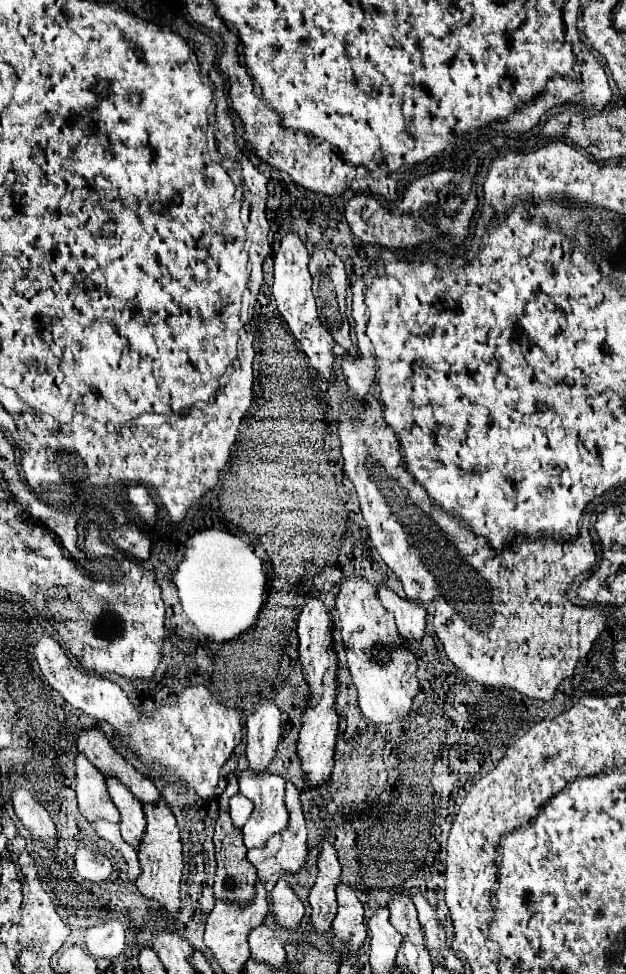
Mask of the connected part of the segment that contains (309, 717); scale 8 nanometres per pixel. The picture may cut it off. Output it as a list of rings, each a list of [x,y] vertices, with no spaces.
[[[315,594],[307,596],[307,604],[299,614],[297,634],[299,634],[299,654],[301,654],[303,674],[311,688],[311,700],[303,714],[303,728],[299,732],[297,754],[301,758],[301,766],[305,772],[303,778],[307,780],[307,784],[315,786],[319,782],[325,782],[333,770],[333,746],[335,746],[337,722],[339,722],[339,716],[333,708],[335,694],[337,694],[335,690],[337,656],[333,652],[333,642],[331,642],[331,614],[319,596]]]

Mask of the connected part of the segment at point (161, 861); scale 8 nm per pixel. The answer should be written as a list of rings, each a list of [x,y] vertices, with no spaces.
[[[159,798],[155,804],[143,804],[147,826],[141,838],[139,846],[139,866],[141,876],[137,878],[137,888],[149,896],[159,900],[159,904],[169,912],[169,920],[173,922],[173,914],[179,910],[179,880],[183,870],[183,856],[181,856],[181,842],[179,842],[179,828],[175,824],[175,816],[165,802],[165,798]]]

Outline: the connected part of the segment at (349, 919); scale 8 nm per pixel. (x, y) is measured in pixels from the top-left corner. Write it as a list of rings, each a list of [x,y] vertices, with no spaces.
[[[347,884],[337,886],[337,904],[339,912],[333,920],[333,932],[349,942],[351,952],[357,952],[363,946],[363,940],[367,936],[365,932],[365,918],[363,918],[363,904],[357,898],[355,888]]]

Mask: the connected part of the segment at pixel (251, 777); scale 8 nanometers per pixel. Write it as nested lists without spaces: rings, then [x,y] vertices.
[[[249,770],[239,774],[239,790],[241,794],[253,802],[253,812],[249,820],[243,826],[243,840],[247,848],[257,848],[267,842],[267,838],[287,826],[287,810],[283,806],[283,796],[285,796],[285,780],[277,774],[261,772],[261,774],[251,774]]]

